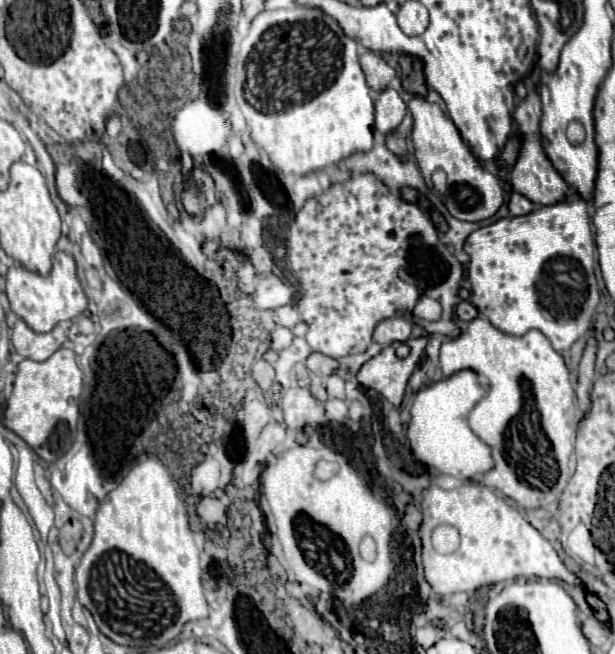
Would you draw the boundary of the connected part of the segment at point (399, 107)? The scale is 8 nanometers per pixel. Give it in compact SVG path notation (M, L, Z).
M386 89L376 97L376 129L386 137L402 123L406 115L406 103L394 89Z

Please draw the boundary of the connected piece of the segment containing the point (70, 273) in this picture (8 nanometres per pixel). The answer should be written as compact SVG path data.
M58 251L52 259L52 271L50 275L38 275L32 271L26 271L20 265L14 265L8 269L6 275L6 297L10 301L12 311L26 321L26 325L36 331L36 333L46 333L50 331L58 321L64 319L74 319L78 317L88 301L86 295L80 287L80 281L76 277L76 263L72 259L72 255Z

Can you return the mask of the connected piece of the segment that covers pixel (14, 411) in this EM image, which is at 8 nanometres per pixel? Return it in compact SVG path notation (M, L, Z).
M58 349L46 361L24 359L18 363L12 395L4 409L4 427L24 439L40 459L52 463L60 459L74 443L78 421L78 397L82 391L82 371L76 365L72 349Z

